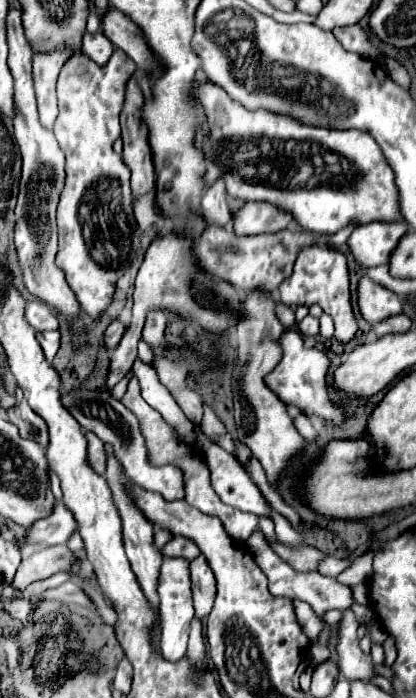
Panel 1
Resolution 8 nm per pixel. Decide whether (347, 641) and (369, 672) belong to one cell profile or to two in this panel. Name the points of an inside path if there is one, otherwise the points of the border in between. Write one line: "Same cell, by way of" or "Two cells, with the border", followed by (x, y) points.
Same cell, by way of (351, 660)

